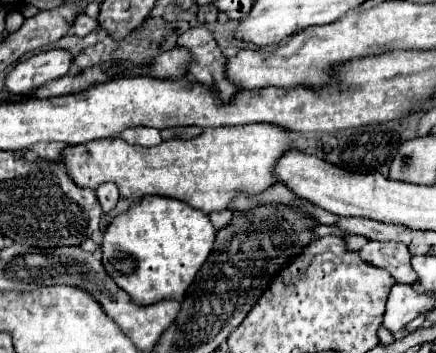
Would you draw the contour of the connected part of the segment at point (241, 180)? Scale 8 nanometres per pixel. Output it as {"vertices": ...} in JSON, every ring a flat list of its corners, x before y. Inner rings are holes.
{"vertices":[[255,123,203,129,203,133,195,139,171,139,157,147,129,145,121,139,101,139,85,145,65,147,61,151,61,163,79,187,97,189,101,183,115,183,119,187,119,203,105,217,105,223,127,211,133,201,139,201,145,195,173,197,189,203,195,209,213,213,223,211,235,195,255,195,277,181,273,177,273,167,277,159,293,147,287,135,289,131,277,125]]}

